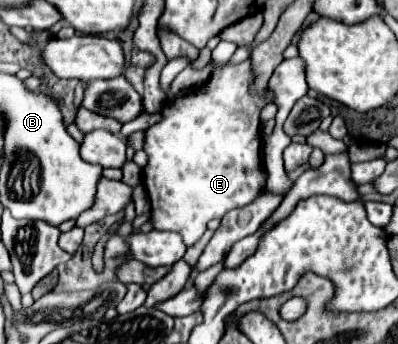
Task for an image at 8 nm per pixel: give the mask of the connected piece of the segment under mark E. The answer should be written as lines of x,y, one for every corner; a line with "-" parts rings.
244,60
240,64
226,64
218,70
214,70
210,74
210,80
206,80
200,88
196,88
194,92
188,92
188,94
180,94
172,100
166,100
164,102
164,108
160,110
162,114
162,120
156,122
154,126
150,126
146,132
144,132
144,152
148,154
148,164
144,168
144,186
148,190
148,198
150,198
150,204
152,204
152,210
150,210
150,224
152,228
156,230
174,230
178,232
182,238
184,238
184,244
186,246
192,246
204,232
206,232
206,224
212,220
212,218
222,218
226,212
234,210
234,208
242,208
246,204
250,204
252,200
256,200
256,196
264,190
266,186
266,172
264,172
264,160
262,160
262,138
260,138
260,112
266,104
272,104
274,102
274,92
270,86
266,86
264,90
256,92
252,90
252,84
256,80
256,72
254,72
254,66
250,60

